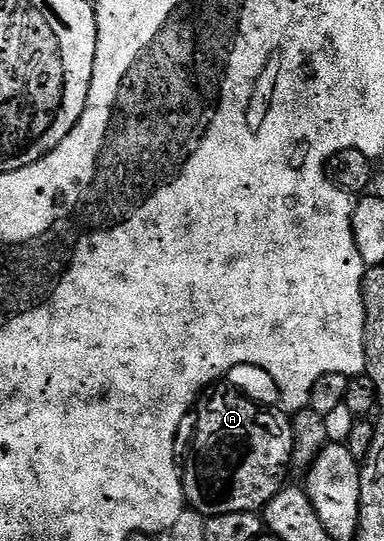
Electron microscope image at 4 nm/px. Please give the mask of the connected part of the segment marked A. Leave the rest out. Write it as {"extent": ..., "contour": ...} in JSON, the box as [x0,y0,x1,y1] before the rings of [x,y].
{"extent":[183,384,293,518],"contour":[[[214,384],[202,393],[195,407],[197,431],[189,459],[183,462],[183,485],[186,503],[200,514],[214,518],[227,512],[261,512],[265,505],[285,489],[291,474],[293,455],[293,423],[290,415],[280,408],[268,410],[240,394],[233,386]]]}

